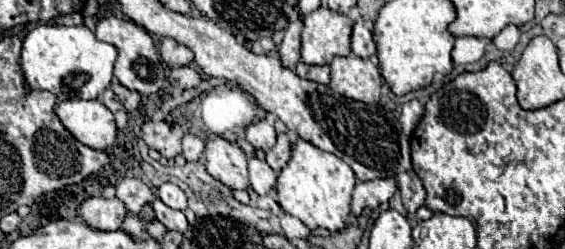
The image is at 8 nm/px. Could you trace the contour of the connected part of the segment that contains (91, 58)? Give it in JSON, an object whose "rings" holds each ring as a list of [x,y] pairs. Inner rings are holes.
{"rings":[[[44,23],[34,27],[22,43],[22,75],[24,91],[50,91],[60,101],[66,99],[96,99],[112,81],[112,65],[118,51],[114,45],[98,41],[86,27],[66,27]]]}

